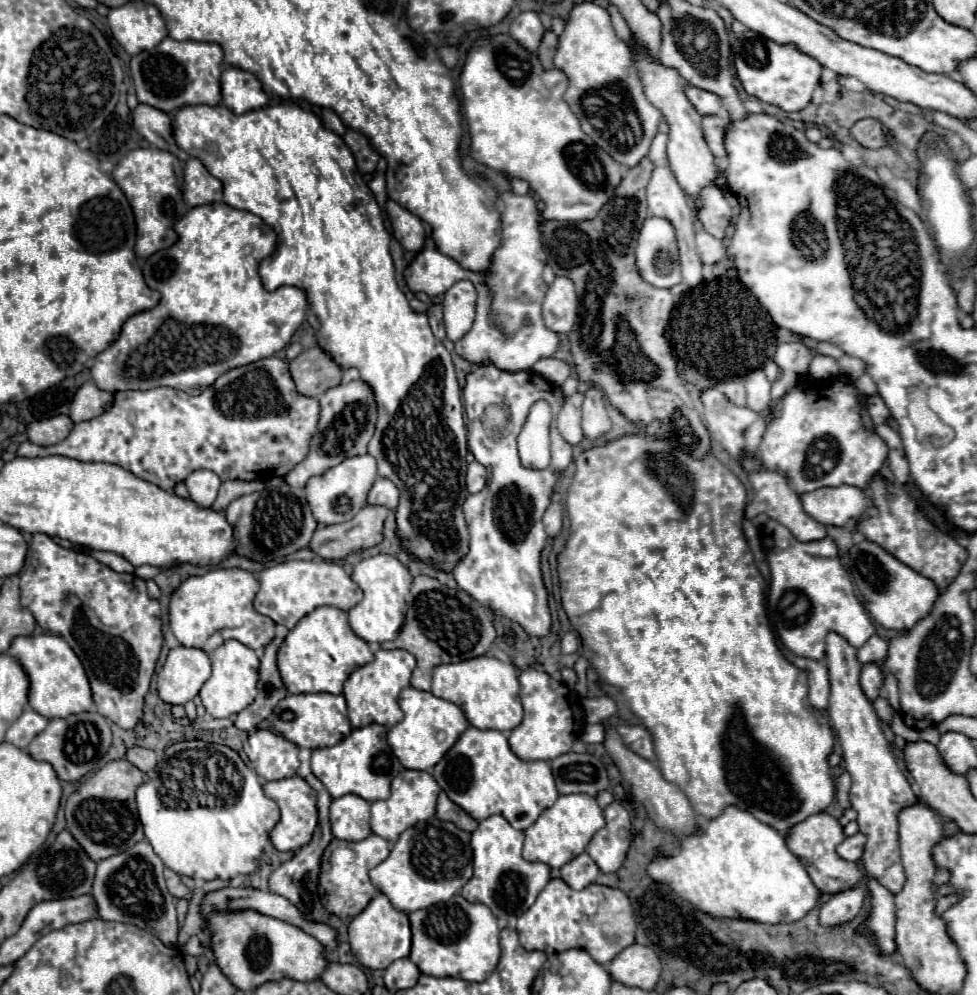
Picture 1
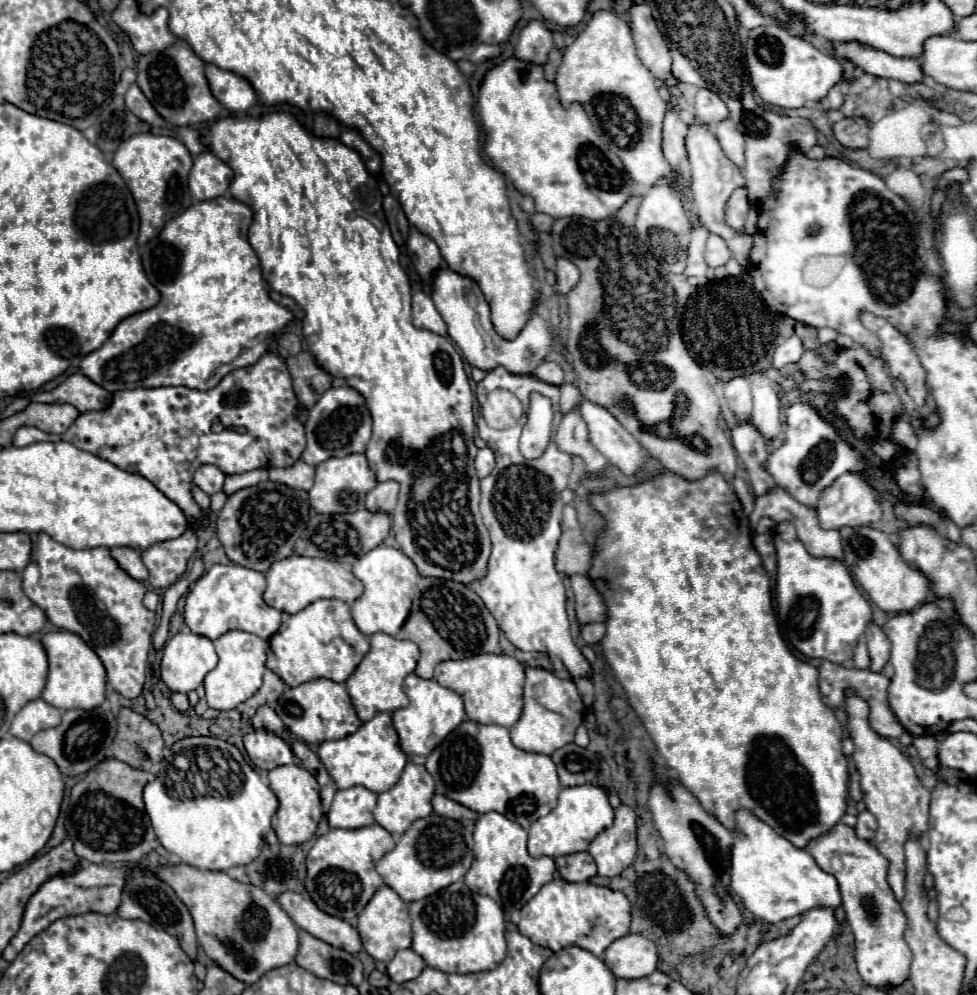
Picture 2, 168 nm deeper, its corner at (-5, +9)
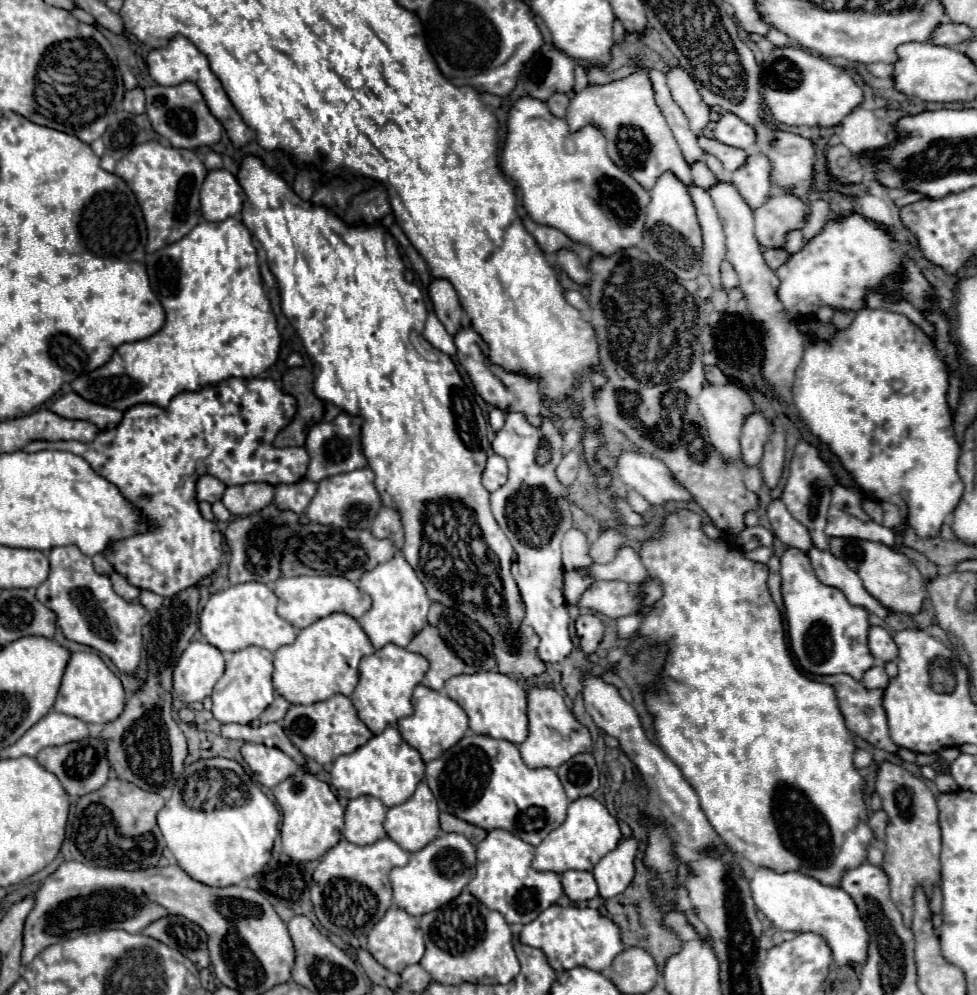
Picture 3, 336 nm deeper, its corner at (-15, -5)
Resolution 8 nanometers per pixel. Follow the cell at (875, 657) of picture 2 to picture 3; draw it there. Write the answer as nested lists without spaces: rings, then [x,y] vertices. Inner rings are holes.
[[[872,626],[870,628],[870,636],[868,636],[868,648],[872,652],[872,656],[878,660],[878,662],[890,662],[896,658],[896,644],[892,640],[892,636],[880,628],[880,626]]]

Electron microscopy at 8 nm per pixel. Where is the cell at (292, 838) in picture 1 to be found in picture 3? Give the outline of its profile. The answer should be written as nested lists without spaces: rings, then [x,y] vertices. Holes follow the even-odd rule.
[[[296,772],[294,776],[288,776],[288,780],[282,780],[272,794],[282,808],[282,852],[294,862],[318,860],[328,848],[342,840],[344,810],[330,786],[314,774]]]

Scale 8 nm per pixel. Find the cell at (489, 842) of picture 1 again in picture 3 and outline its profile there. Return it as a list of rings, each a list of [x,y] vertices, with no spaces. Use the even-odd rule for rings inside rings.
[[[490,830],[488,836],[476,846],[476,876],[468,890],[488,910],[500,912],[508,924],[528,924],[562,896],[560,876],[554,872],[536,872],[532,868],[534,846],[516,838],[506,830]]]

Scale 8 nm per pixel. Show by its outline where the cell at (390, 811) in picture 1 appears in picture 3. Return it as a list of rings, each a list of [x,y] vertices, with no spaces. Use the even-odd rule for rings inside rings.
[[[420,782],[410,800],[388,810],[384,830],[400,848],[418,852],[440,834],[438,814],[436,798],[430,788]]]

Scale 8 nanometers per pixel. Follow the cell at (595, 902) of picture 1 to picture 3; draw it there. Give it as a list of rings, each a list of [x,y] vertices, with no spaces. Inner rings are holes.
[[[550,906],[536,920],[526,924],[520,932],[520,942],[532,948],[538,948],[546,954],[548,964],[556,970],[570,970],[576,966],[586,966],[590,970],[602,972],[612,964],[612,960],[624,950],[620,928],[592,908],[578,906]]]

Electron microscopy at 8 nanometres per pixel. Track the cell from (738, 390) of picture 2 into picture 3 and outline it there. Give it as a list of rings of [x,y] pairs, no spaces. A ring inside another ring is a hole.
[[[760,412],[750,414],[746,418],[746,424],[742,428],[742,438],[740,438],[744,466],[754,468],[754,466],[760,464],[768,436],[770,436],[770,424],[766,422],[766,418]]]

